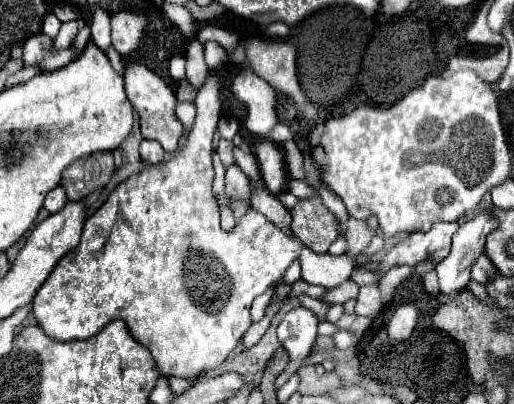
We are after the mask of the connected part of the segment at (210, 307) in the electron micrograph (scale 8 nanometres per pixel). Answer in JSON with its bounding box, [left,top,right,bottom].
[33,71,355,379]

